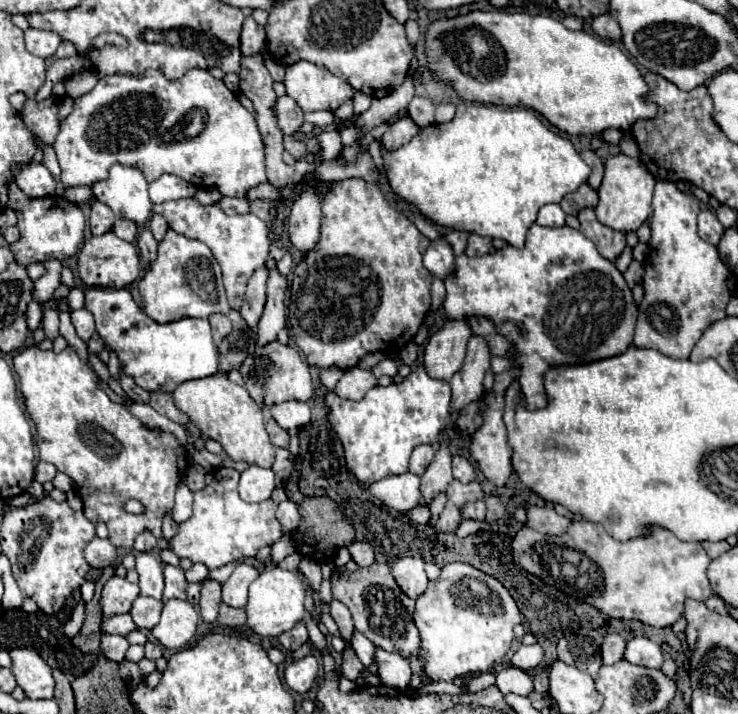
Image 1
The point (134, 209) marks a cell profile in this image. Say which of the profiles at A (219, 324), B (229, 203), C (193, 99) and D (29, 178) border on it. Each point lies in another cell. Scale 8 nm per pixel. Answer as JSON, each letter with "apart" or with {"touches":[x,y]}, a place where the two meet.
{"A":"apart","B":"apart","C":{"touches":[138,169]},"D":"apart"}

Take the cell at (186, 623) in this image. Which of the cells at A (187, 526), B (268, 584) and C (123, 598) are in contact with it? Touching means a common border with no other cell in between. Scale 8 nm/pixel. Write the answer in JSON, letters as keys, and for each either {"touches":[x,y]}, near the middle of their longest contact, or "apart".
{"A":"apart","B":"apart","C":"apart"}

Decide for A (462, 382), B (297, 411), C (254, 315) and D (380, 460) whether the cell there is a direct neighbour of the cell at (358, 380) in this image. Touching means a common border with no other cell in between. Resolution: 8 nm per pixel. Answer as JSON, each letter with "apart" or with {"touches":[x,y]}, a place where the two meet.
{"A":"apart","B":"apart","C":"apart","D":{"touches":[352,399]}}

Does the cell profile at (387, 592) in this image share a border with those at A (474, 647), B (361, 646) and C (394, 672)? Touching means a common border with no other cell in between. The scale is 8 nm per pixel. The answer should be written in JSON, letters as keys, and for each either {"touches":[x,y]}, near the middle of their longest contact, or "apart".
{"A":{"touches":[417,628]},"B":{"touches":[366,637]},"C":{"touches":[391,652]}}

